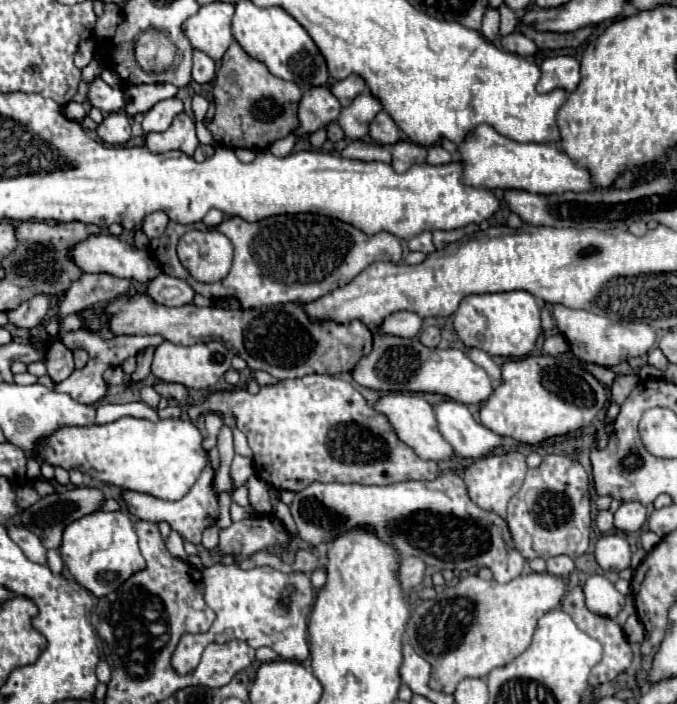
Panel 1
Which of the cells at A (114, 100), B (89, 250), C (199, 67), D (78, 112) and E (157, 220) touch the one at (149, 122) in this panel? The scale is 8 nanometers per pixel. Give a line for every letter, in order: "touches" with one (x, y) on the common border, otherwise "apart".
A: apart
B: apart
C: apart
D: apart
E: apart

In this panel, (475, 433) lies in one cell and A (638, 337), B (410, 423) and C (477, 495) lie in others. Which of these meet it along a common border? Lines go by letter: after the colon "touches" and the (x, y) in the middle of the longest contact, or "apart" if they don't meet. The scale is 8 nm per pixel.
A: apart
B: touches (440, 431)
C: touches (480, 457)

